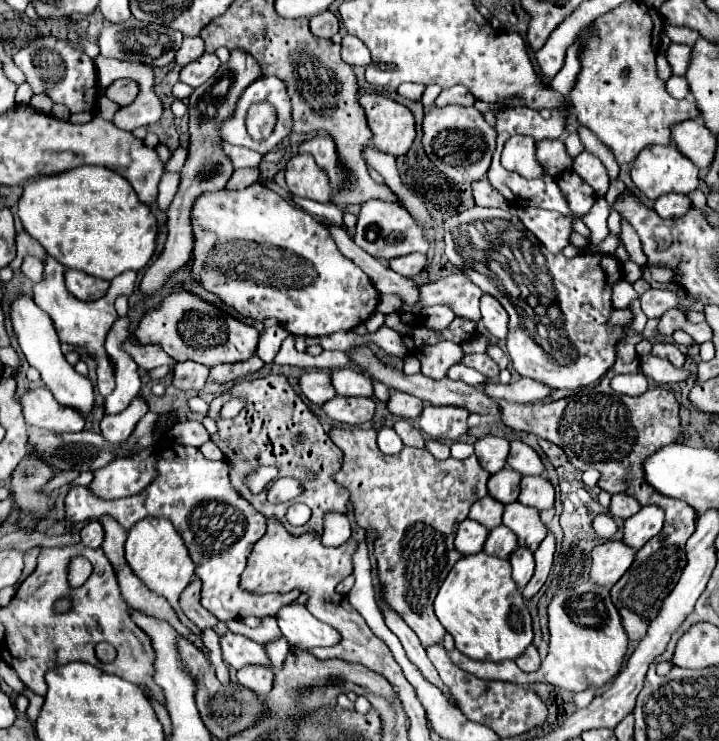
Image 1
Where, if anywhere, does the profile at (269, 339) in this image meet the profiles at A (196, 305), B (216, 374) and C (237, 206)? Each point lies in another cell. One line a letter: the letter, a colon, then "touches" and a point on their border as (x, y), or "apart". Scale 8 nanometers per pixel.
A: touches (257, 344)
B: touches (260, 359)
C: touches (283, 327)

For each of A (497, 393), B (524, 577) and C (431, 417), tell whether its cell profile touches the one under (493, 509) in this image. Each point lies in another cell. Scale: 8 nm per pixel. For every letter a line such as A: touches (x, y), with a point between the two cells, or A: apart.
A: apart
B: apart
C: apart

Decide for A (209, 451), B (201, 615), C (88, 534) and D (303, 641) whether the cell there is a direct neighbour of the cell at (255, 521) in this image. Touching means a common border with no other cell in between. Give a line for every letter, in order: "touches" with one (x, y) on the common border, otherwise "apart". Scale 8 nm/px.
A: touches (209, 459)
B: touches (200, 599)
C: touches (89, 520)
D: touches (282, 607)

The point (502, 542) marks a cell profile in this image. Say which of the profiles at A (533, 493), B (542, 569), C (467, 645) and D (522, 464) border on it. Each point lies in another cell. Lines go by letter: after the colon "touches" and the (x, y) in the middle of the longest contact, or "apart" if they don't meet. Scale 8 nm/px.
A: apart
B: apart
C: touches (494, 555)
D: apart

